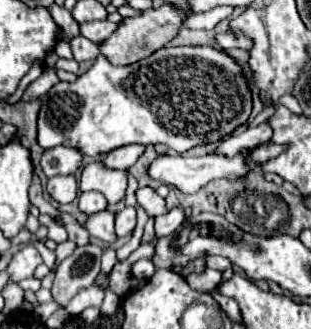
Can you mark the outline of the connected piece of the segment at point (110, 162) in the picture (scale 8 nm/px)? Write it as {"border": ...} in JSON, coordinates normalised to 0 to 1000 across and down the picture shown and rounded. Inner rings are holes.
{"border":[[[402,441],[383,453],[363,453],[338,471],[338,502],[350,514],[415,514],[441,495],[441,483],[466,465],[466,441]]]}

